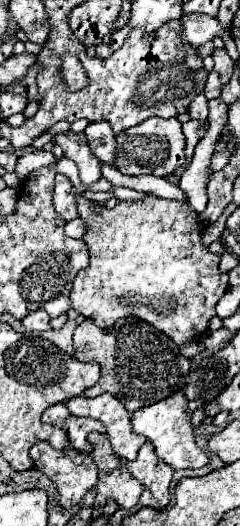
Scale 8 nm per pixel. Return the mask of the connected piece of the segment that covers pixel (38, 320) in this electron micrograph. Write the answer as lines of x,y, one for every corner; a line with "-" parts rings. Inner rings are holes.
35,310
35,312
29,312
23,320
23,326
29,330
29,332
35,332
35,330
49,330
49,320
47,318
47,312
43,310

